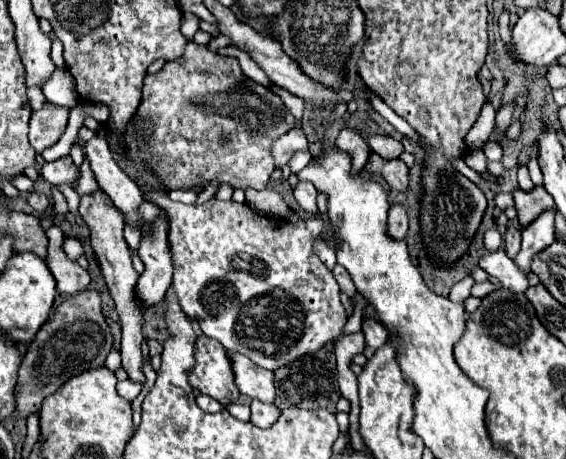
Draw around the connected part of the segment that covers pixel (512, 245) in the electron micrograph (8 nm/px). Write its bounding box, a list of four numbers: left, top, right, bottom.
[504,226,520,258]

